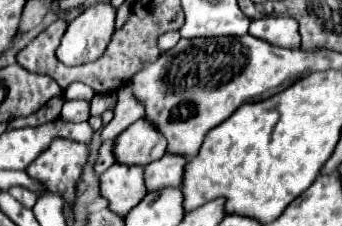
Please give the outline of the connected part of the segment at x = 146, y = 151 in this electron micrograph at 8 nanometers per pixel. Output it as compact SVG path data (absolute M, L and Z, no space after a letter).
M138 119L114 139L112 149L116 163L148 165L166 153L166 141L146 119Z

